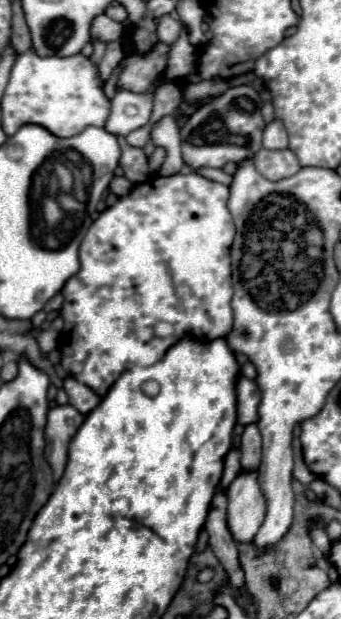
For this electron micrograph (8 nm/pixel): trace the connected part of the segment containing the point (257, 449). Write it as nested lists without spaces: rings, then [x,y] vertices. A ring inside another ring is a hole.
[[[255,423],[247,425],[241,435],[241,467],[245,471],[253,471],[261,463],[261,433]]]

